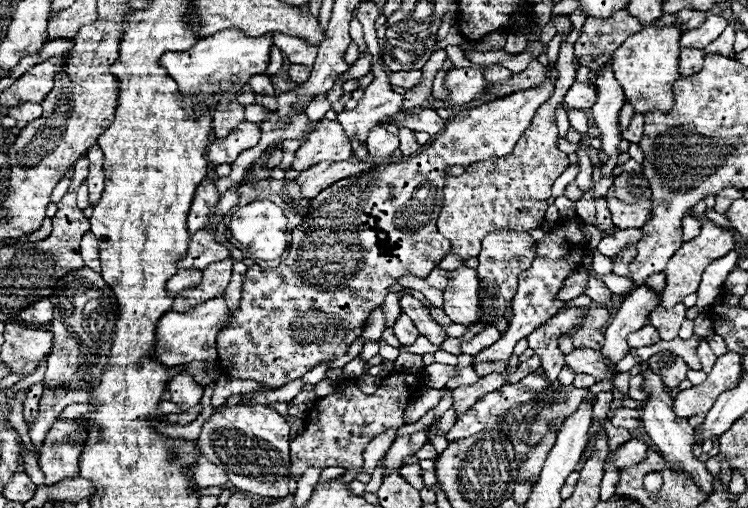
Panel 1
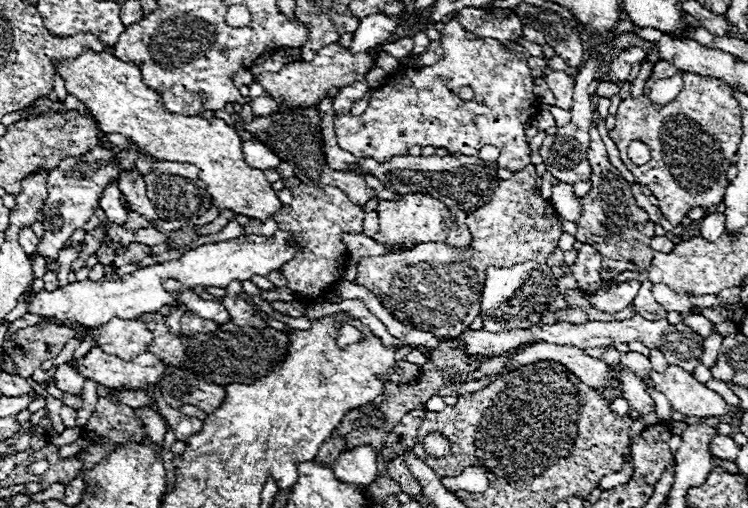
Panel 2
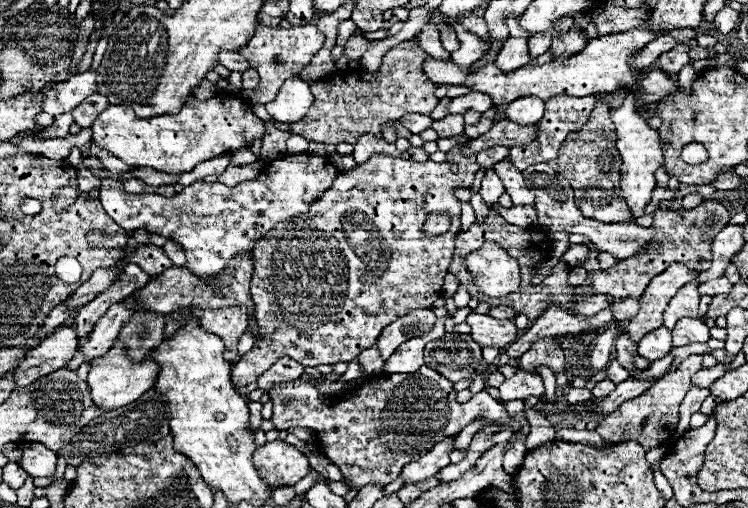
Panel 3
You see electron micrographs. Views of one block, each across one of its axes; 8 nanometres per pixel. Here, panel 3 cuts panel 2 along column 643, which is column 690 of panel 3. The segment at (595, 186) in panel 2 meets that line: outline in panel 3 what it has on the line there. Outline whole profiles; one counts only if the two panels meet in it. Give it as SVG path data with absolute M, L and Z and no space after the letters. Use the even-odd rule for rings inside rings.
M702 200L696 208L692 210L660 210L656 208L652 212L654 216L654 238L648 242L648 248L640 250L636 256L618 260L612 268L596 272L590 282L590 292L592 294L608 294L608 300L620 300L620 298L640 298L644 288L650 284L654 276L664 272L672 262L682 262L692 270L708 270L708 264L712 260L710 254L710 242L720 228L728 224L730 212L726 206L718 200Z

